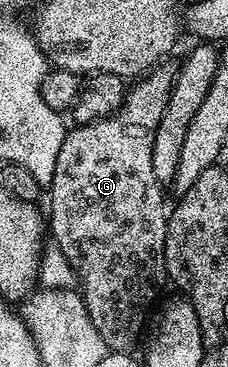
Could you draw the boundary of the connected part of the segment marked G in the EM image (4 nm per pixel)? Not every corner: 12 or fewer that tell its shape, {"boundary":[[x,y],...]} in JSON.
{"boundary":[[173,70],[69,128],[50,237],[112,351],[135,350],[170,213],[152,166]]}

